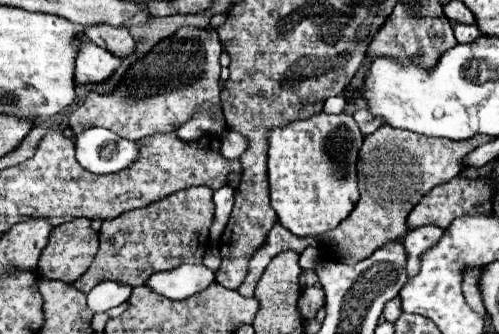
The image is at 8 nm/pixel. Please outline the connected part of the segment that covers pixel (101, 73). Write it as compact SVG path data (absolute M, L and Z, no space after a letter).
M84 34L76 38L78 54L76 54L76 82L102 82L106 80L118 66L120 60L112 52L96 46Z

